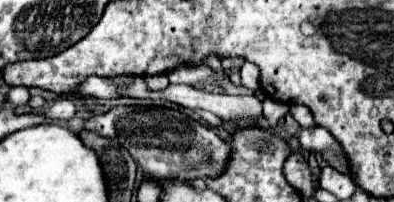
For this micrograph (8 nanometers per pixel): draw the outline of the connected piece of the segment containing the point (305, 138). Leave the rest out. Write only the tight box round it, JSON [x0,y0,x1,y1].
[300,126,346,162]

